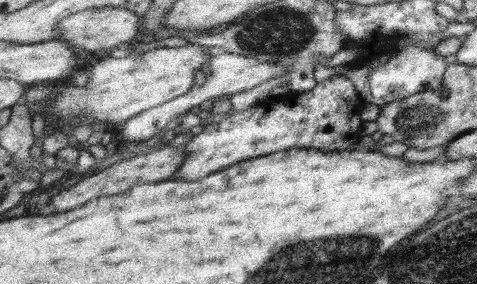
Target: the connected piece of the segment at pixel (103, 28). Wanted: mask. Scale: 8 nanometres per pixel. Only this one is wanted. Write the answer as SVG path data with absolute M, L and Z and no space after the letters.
M113 6L111 8L93 8L63 19L59 24L59 34L61 34L59 39L65 40L65 42L69 42L71 45L82 48L87 52L99 52L99 50L116 49L135 43L140 36L137 28L139 28L139 18L137 18L135 12L131 12L127 8L113 8Z

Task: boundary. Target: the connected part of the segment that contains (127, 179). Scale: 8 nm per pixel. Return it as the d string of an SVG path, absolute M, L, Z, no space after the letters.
M163 147L159 151L154 151L144 156L135 156L131 159L125 159L102 170L99 173L88 176L80 182L75 183L71 187L59 191L52 199L53 208L57 212L67 212L67 210L75 210L79 208L79 204L83 206L85 202L89 202L91 198L97 196L113 196L113 194L123 194L127 190L131 190L137 184L145 184L145 182L161 182L161 180L169 180L177 170L183 165L186 156L186 148Z

